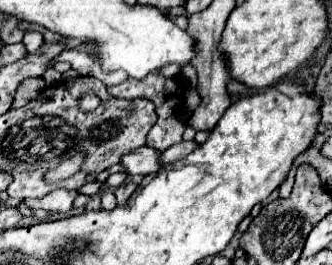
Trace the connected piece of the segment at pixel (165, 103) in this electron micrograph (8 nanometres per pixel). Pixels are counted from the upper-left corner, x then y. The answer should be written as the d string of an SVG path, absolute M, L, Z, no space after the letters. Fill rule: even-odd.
M156 71L156 73L148 73L148 77L144 77L144 79L126 79L126 81L120 83L120 85L108 87L108 93L110 93L110 95L116 95L116 97L126 97L126 95L128 95L128 93L126 93L126 91L128 91L128 85L130 85L130 93L136 93L136 97L146 97L146 99L154 101L154 105L156 105L158 121L156 121L156 125L150 129L150 133L148 133L148 137L146 137L146 145L152 147L152 149L156 149L156 151L164 151L164 149L168 149L168 147L180 143L180 141L182 141L184 127L186 127L186 119L188 119L186 111L180 111L180 109L188 109L188 107L186 107L186 101L184 101L184 97L186 97L186 85L180 81L180 77L170 77L170 79L168 79L168 77L164 77L160 71Z

